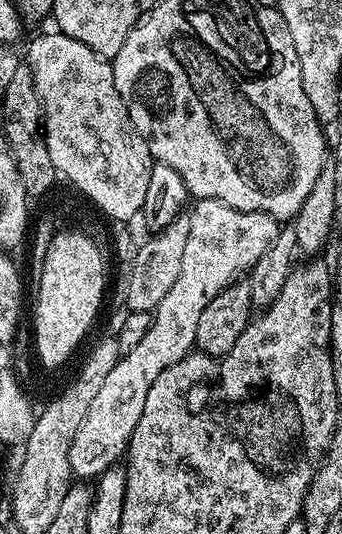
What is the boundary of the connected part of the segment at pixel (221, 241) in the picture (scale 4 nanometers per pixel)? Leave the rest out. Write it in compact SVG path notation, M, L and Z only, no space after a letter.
M198 199L193 202L189 210L190 226L188 227L188 243L184 247L184 259L180 263L180 275L176 278L176 283L172 283L172 291L160 299L157 309L154 310L150 318L148 335L132 347L132 351L121 354L112 367L111 374L104 378L104 384L100 387L96 399L92 399L92 407L88 407L88 415L84 415L84 423L76 431L76 435L70 444L70 471L75 478L91 479L97 478L105 469L111 465L119 464L123 460L124 454L130 447L130 436L132 431L136 431L136 423L140 423L140 415L144 411L144 399L148 399L148 387L156 383L156 375L172 363L184 359L187 353L195 348L196 323L200 323L200 311L220 295L228 286L233 285L243 275L249 274L250 268L272 247L272 239L276 239L280 222L275 217L267 213L257 213L256 211L240 211L228 207L219 201L212 199Z

